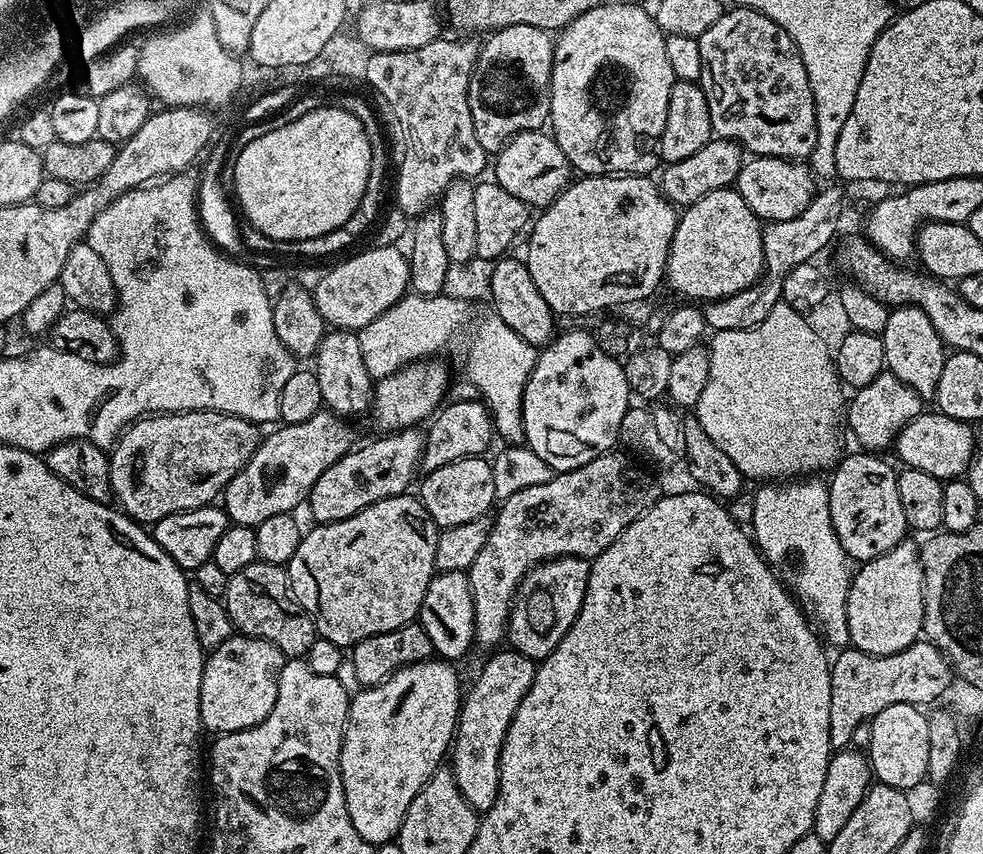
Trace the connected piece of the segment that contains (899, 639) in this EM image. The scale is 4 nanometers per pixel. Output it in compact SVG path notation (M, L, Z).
M905 538L898 546L886 550L886 554L863 561L855 569L846 598L846 626L850 628L851 647L871 656L898 654L898 650L906 650L921 639L924 631L924 571L917 541Z

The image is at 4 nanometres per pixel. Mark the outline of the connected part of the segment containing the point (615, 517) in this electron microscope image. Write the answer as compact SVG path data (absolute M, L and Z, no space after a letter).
M620 450L604 452L586 462L586 466L555 473L550 482L526 486L526 490L510 494L495 509L486 546L482 546L478 558L466 569L474 598L477 645L492 650L499 640L505 639L516 587L531 568L558 556L600 556L640 515L660 501L659 482L632 464L631 459L631 455Z

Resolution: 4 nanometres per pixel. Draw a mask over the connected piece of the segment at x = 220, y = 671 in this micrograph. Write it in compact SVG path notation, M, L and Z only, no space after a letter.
M233 634L222 646L211 649L207 653L204 669L202 670L202 694L200 695L200 717L205 729L212 734L226 732L241 732L250 726L258 726L270 710L274 710L276 701L276 673L284 665L285 655L265 640L259 640L253 636Z

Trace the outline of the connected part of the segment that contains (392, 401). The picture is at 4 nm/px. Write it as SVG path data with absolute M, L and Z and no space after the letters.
M440 358L415 361L375 381L370 416L376 419L379 431L384 434L423 425L445 403L449 387L448 368Z

